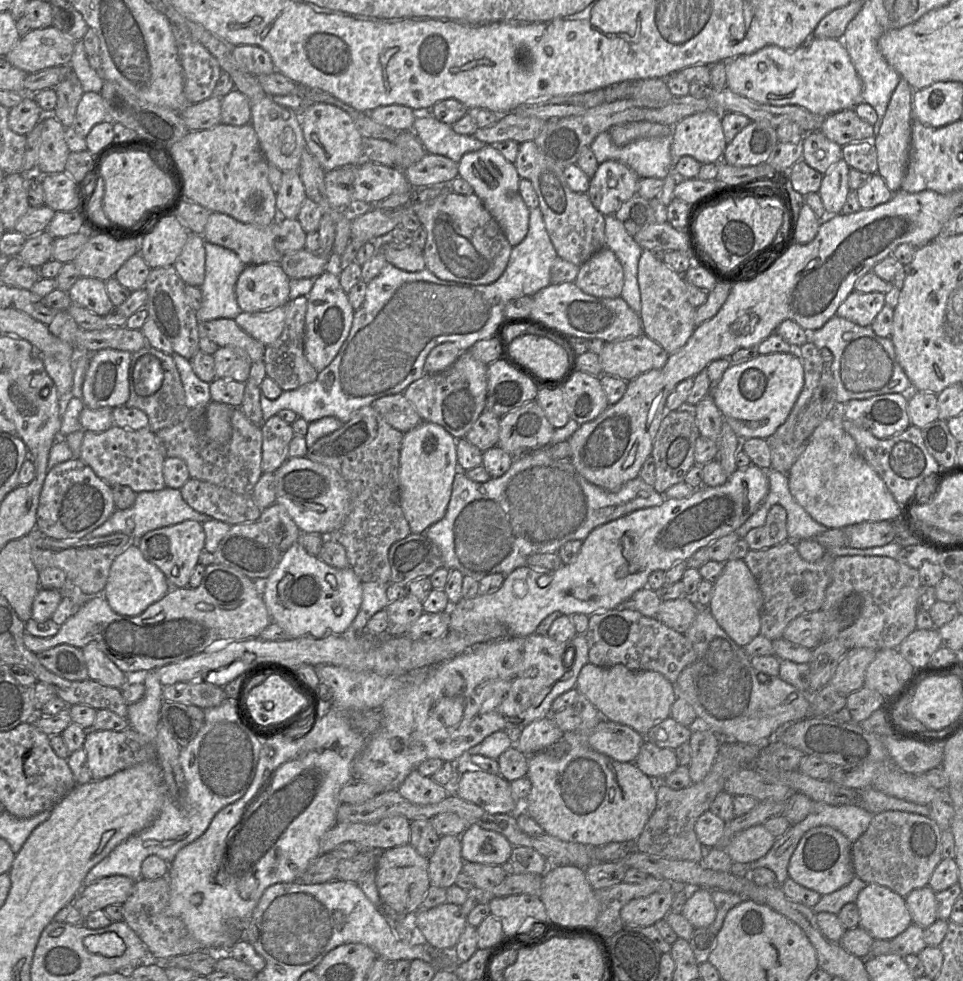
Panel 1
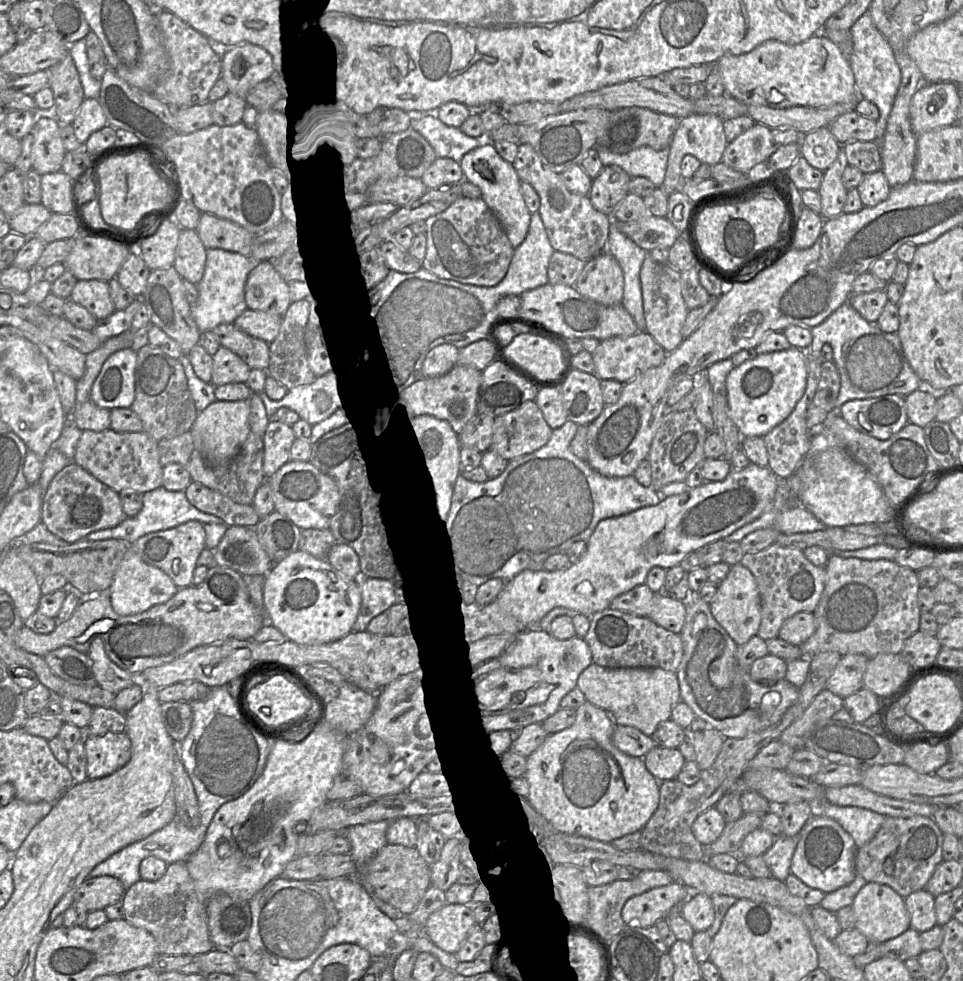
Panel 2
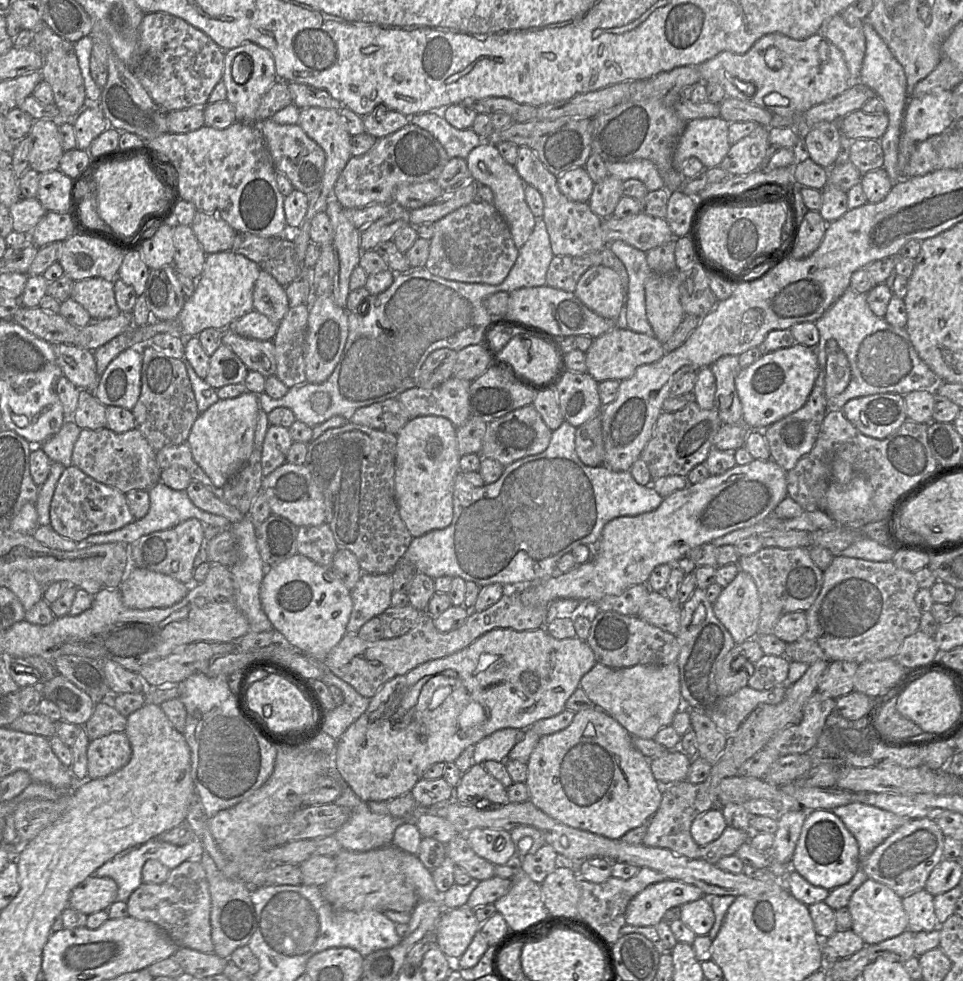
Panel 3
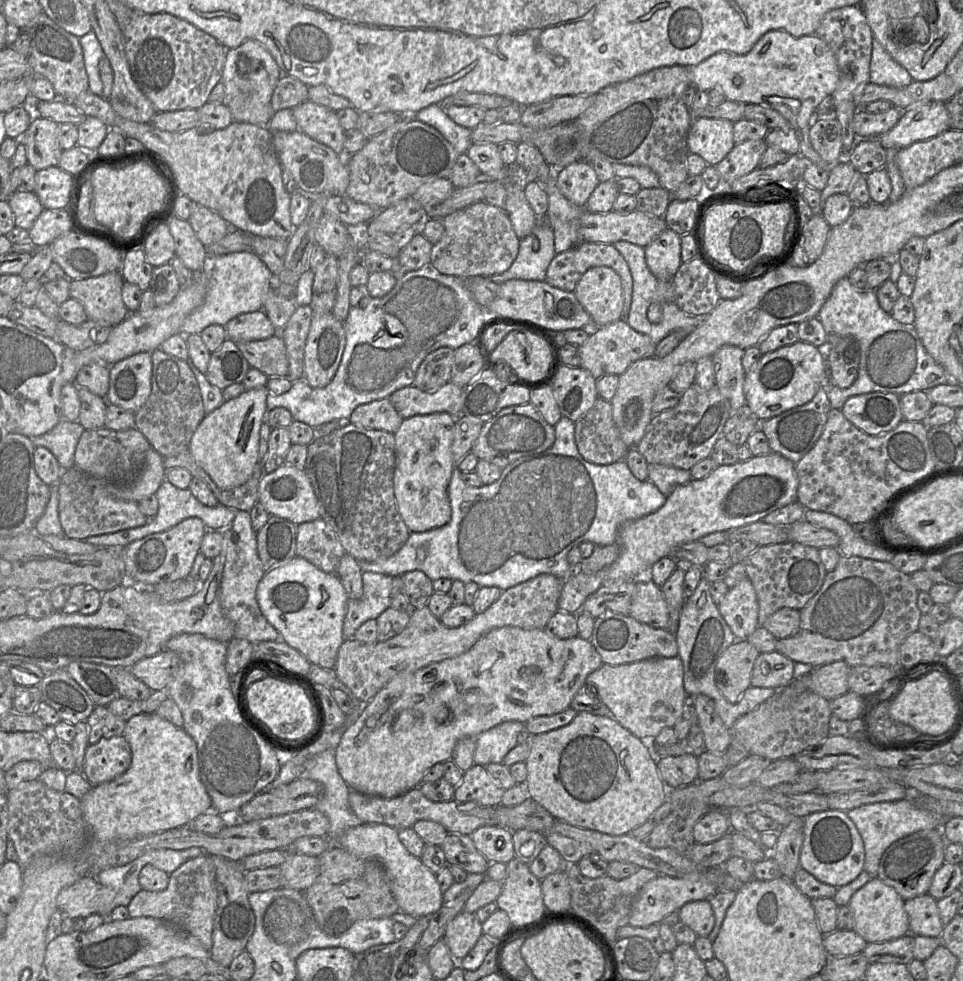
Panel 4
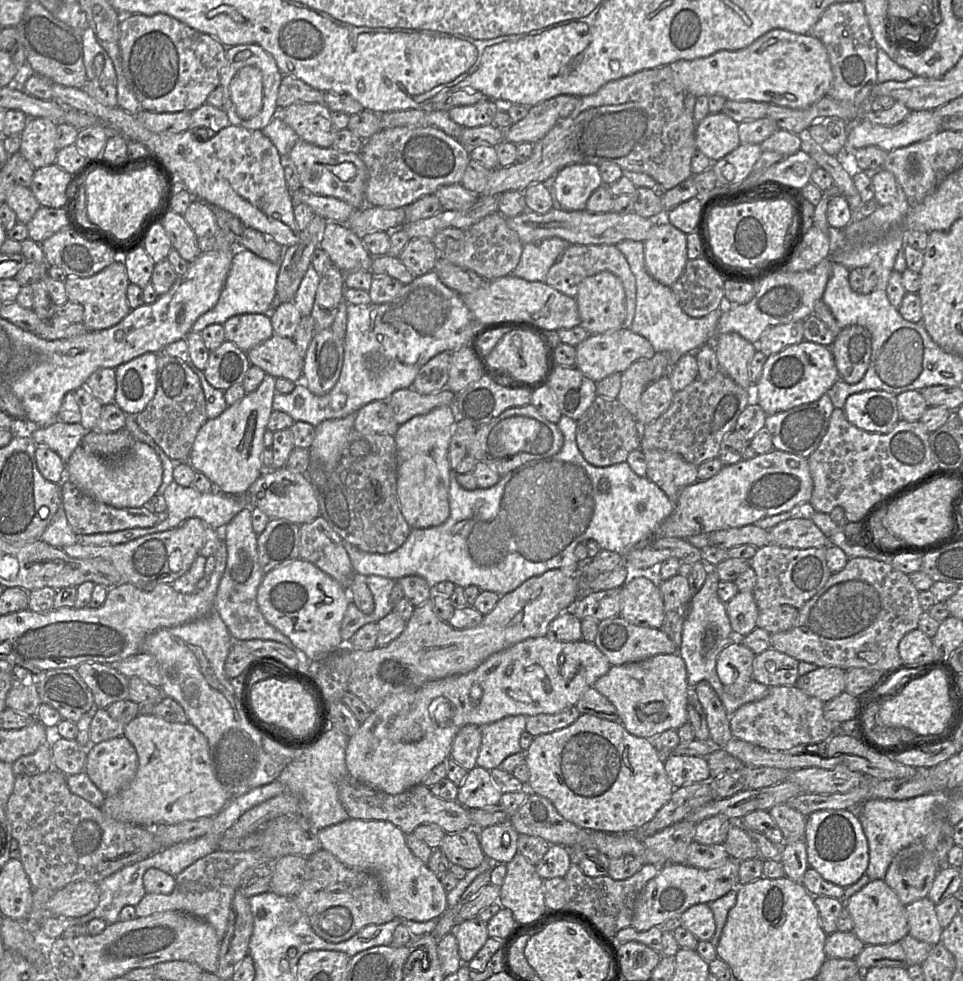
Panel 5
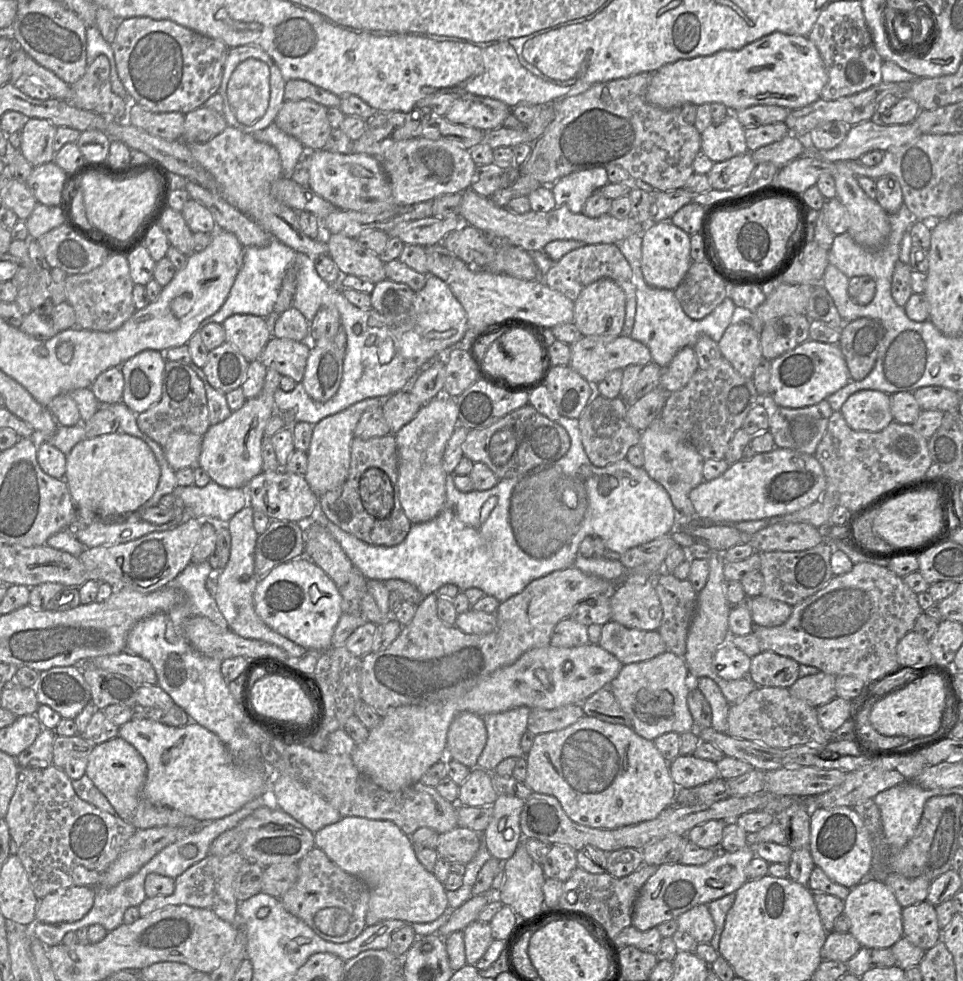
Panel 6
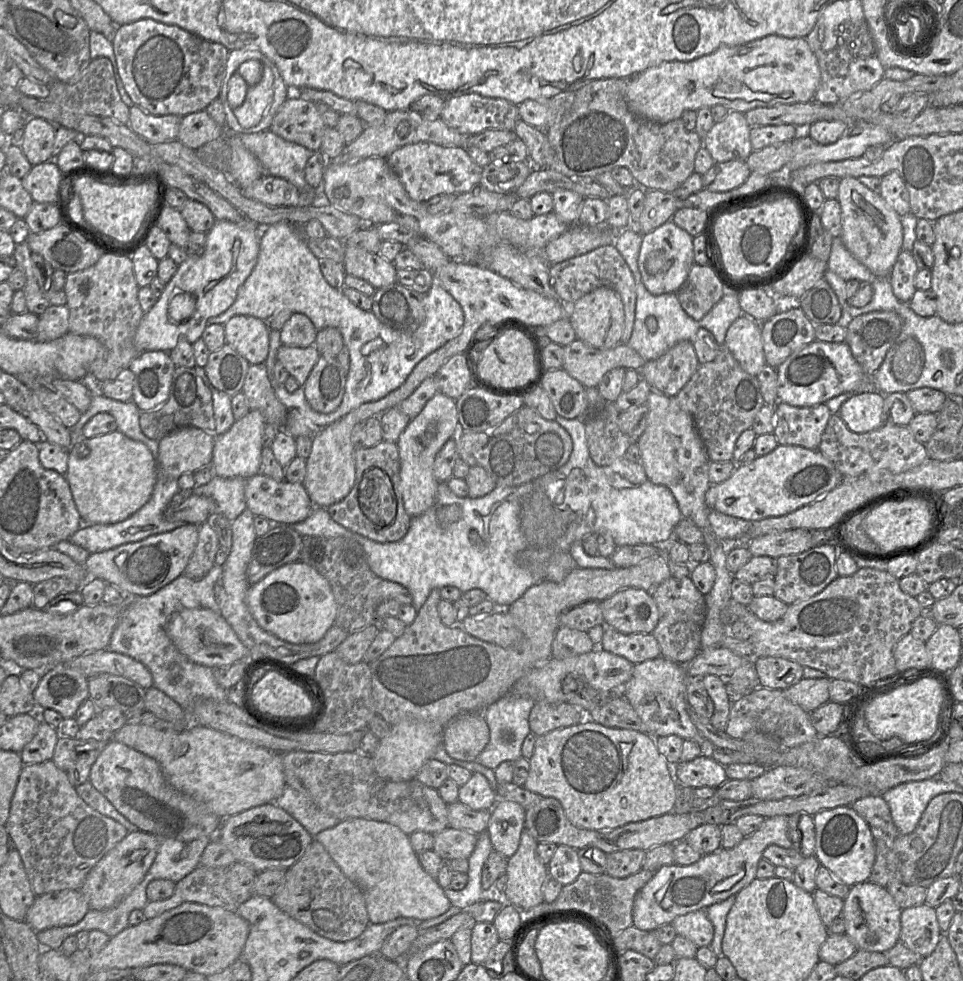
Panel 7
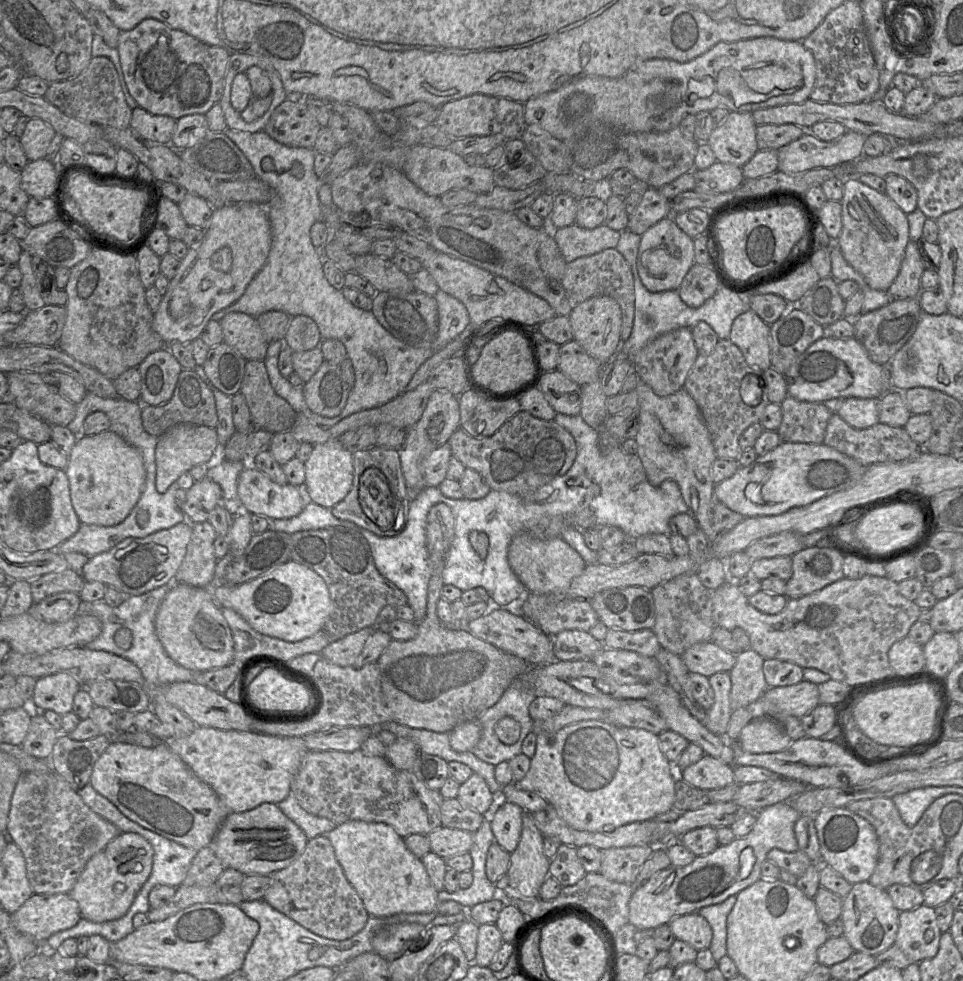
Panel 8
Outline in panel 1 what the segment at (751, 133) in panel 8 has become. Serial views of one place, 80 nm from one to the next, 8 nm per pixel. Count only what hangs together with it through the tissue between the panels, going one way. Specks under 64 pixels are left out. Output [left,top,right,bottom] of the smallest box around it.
[656,110,727,206]

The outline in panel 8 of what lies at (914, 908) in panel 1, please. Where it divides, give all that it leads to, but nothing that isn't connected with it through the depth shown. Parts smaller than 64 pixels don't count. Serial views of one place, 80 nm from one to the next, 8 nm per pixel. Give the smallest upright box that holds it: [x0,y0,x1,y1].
[894,904,941,963]

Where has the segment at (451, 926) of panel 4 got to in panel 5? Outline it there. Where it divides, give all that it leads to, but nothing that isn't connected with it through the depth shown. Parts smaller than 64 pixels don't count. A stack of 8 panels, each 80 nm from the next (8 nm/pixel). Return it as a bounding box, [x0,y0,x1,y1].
[452,916,489,963]

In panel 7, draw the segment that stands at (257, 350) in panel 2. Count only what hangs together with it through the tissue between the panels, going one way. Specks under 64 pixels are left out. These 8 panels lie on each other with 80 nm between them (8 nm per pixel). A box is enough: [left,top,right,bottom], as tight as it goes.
[277,345,320,386]

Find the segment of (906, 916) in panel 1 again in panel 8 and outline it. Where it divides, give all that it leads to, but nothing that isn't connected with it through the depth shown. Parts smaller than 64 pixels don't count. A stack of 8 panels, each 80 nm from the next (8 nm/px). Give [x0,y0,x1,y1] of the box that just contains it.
[842,881,899,956]

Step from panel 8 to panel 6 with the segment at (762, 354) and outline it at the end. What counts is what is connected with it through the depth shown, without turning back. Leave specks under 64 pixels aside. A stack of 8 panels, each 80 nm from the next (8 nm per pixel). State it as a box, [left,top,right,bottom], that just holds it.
[718,321,763,379]

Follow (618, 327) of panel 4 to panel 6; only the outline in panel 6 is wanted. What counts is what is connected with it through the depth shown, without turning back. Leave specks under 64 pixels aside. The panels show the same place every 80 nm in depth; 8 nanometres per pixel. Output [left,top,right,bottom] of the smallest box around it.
[569,334,652,386]

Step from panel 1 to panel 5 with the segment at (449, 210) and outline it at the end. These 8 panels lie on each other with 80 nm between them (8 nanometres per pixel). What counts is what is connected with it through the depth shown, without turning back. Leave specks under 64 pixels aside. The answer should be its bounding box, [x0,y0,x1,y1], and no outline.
[438,211,523,281]

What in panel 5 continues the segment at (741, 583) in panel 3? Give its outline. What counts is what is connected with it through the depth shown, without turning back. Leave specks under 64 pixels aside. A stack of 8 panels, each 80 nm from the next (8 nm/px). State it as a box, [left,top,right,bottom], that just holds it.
[725,591,760,638]

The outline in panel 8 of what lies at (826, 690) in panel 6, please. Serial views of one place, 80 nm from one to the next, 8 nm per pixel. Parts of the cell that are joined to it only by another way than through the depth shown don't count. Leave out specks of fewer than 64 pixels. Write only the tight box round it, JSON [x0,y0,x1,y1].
[763,680,820,718]

